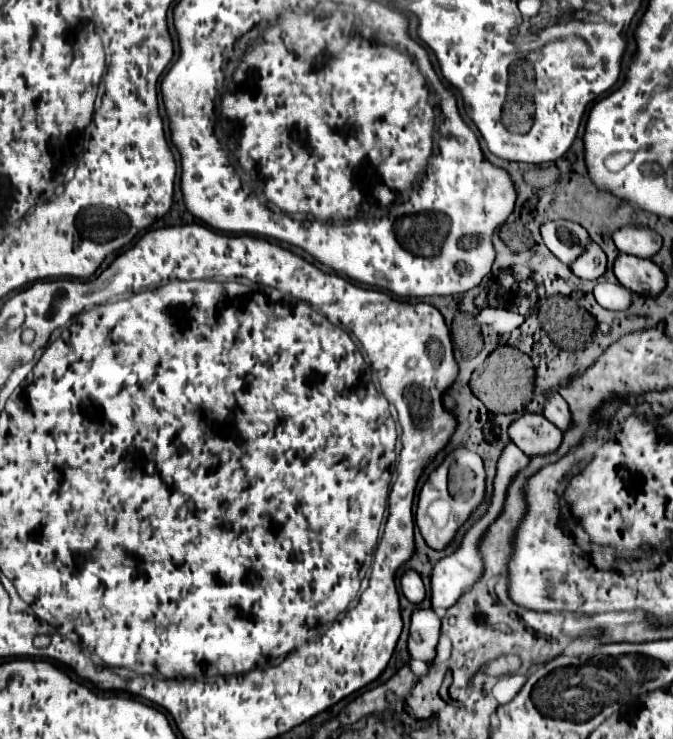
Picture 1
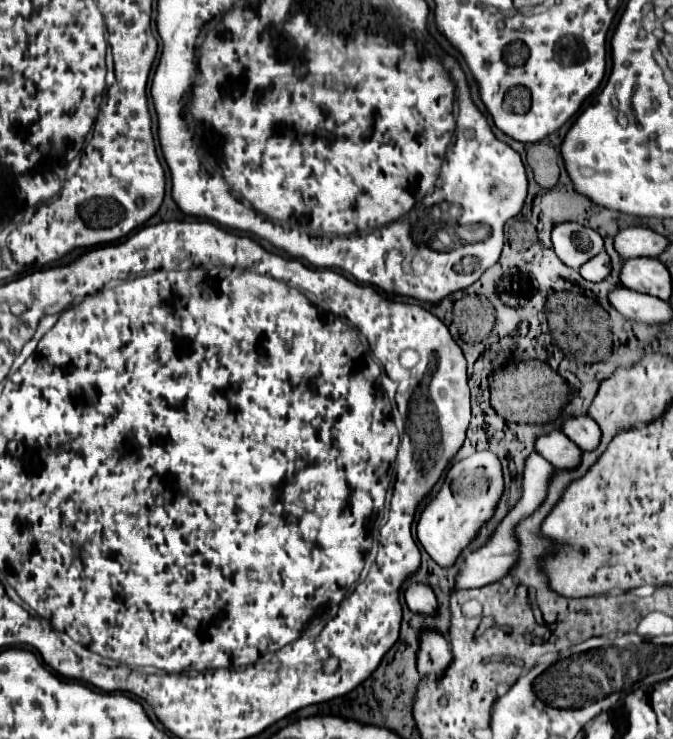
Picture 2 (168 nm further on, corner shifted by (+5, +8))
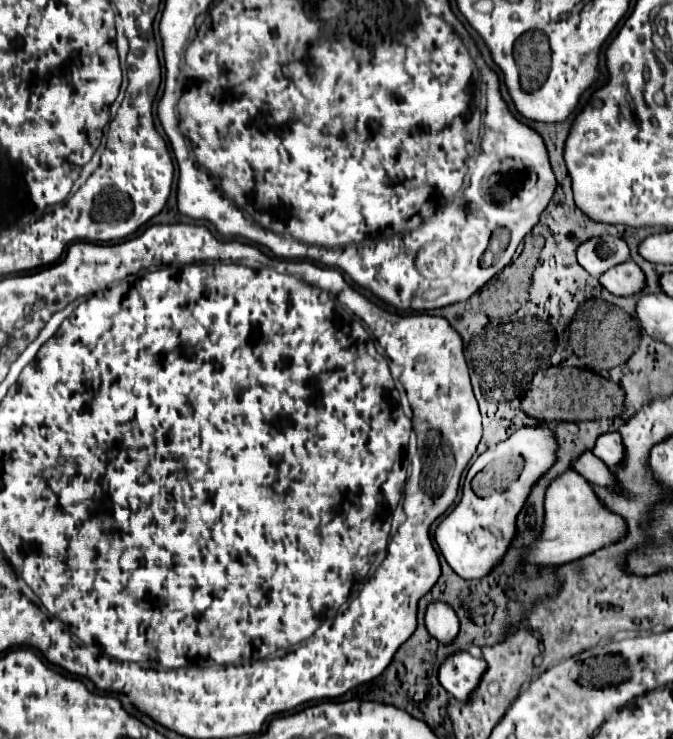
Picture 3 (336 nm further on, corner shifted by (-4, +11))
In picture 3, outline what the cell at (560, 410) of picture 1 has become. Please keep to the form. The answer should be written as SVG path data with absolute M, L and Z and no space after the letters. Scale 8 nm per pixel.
M618 432L602 434L596 440L596 446L592 450L602 462L606 462L610 468L616 468L624 460L624 442Z

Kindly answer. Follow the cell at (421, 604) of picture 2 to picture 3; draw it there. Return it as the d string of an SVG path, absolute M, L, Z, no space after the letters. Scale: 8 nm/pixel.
M436 602L426 612L426 628L440 644L452 644L458 636L460 622L456 612L442 602Z

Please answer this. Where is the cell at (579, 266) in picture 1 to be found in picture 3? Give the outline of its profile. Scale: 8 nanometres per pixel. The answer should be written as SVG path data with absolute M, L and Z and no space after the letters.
M636 262L618 264L600 276L600 284L614 296L634 296L646 286L646 276Z

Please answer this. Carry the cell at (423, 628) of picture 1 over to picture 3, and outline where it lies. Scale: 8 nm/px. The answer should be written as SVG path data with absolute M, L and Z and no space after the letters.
M458 652L450 656L440 668L440 684L460 702L468 702L472 692L478 688L486 662L482 658L474 658L468 652Z

